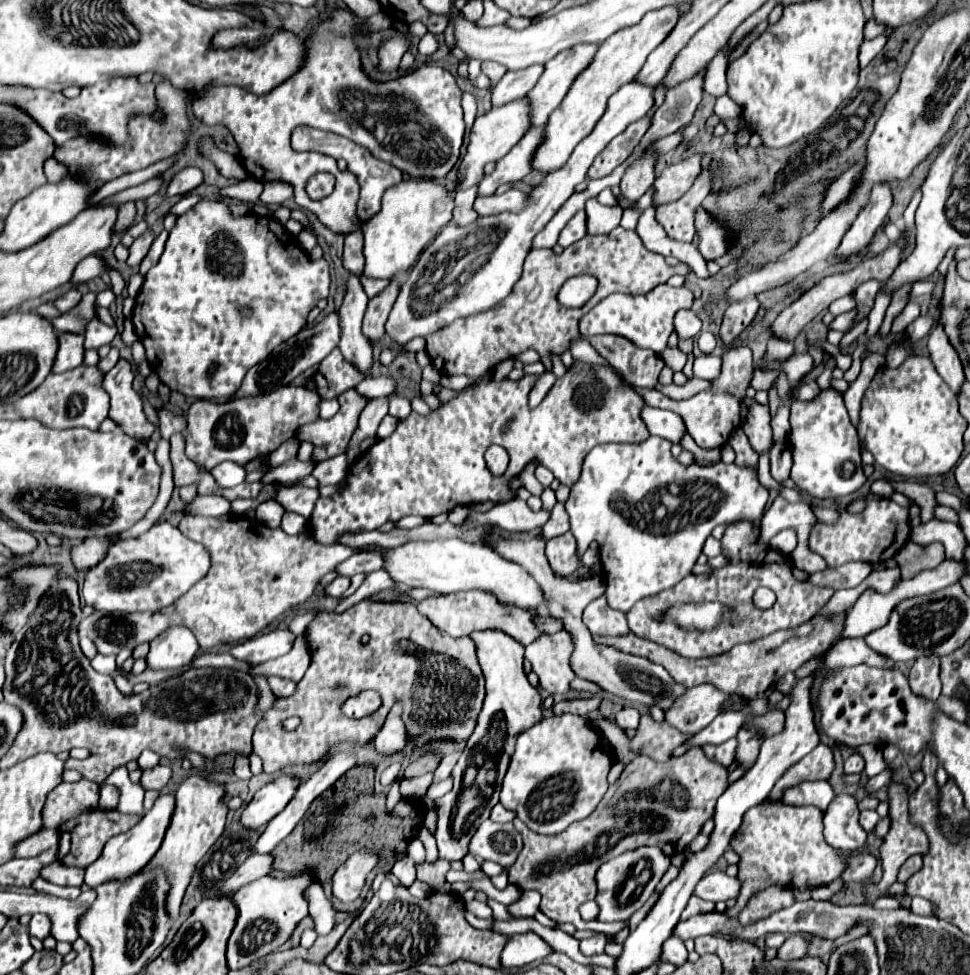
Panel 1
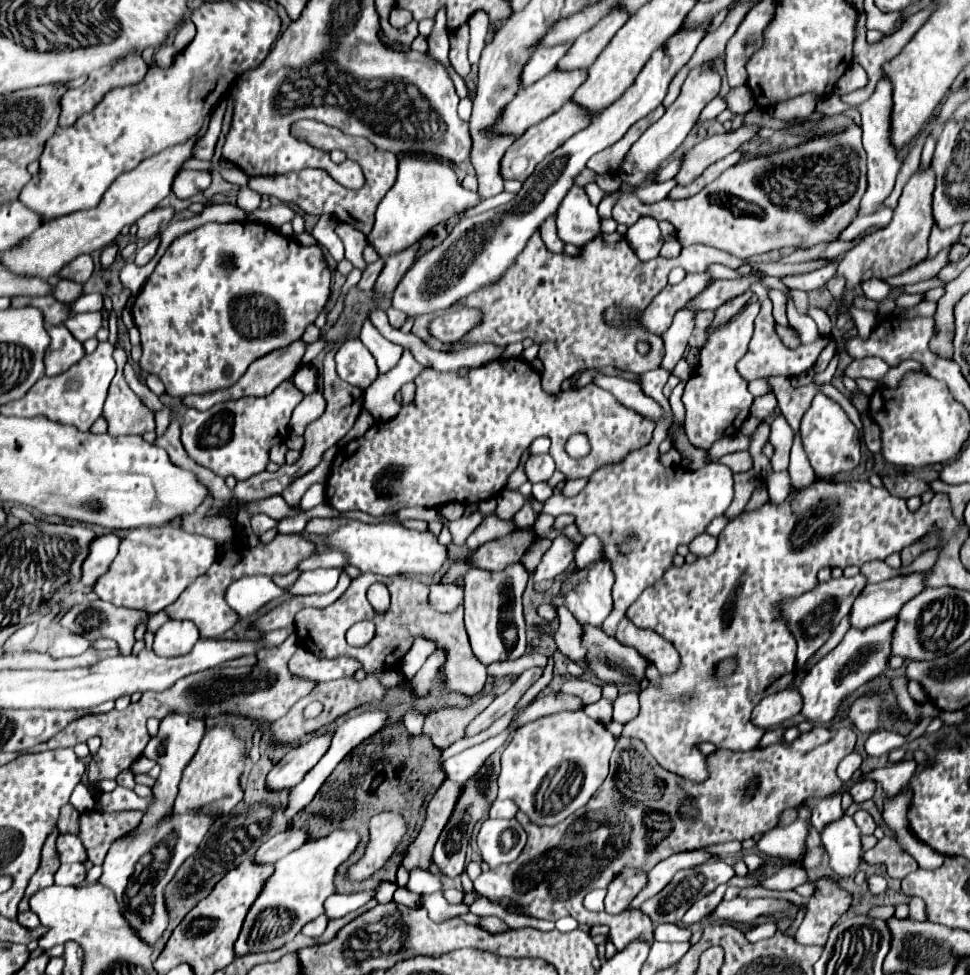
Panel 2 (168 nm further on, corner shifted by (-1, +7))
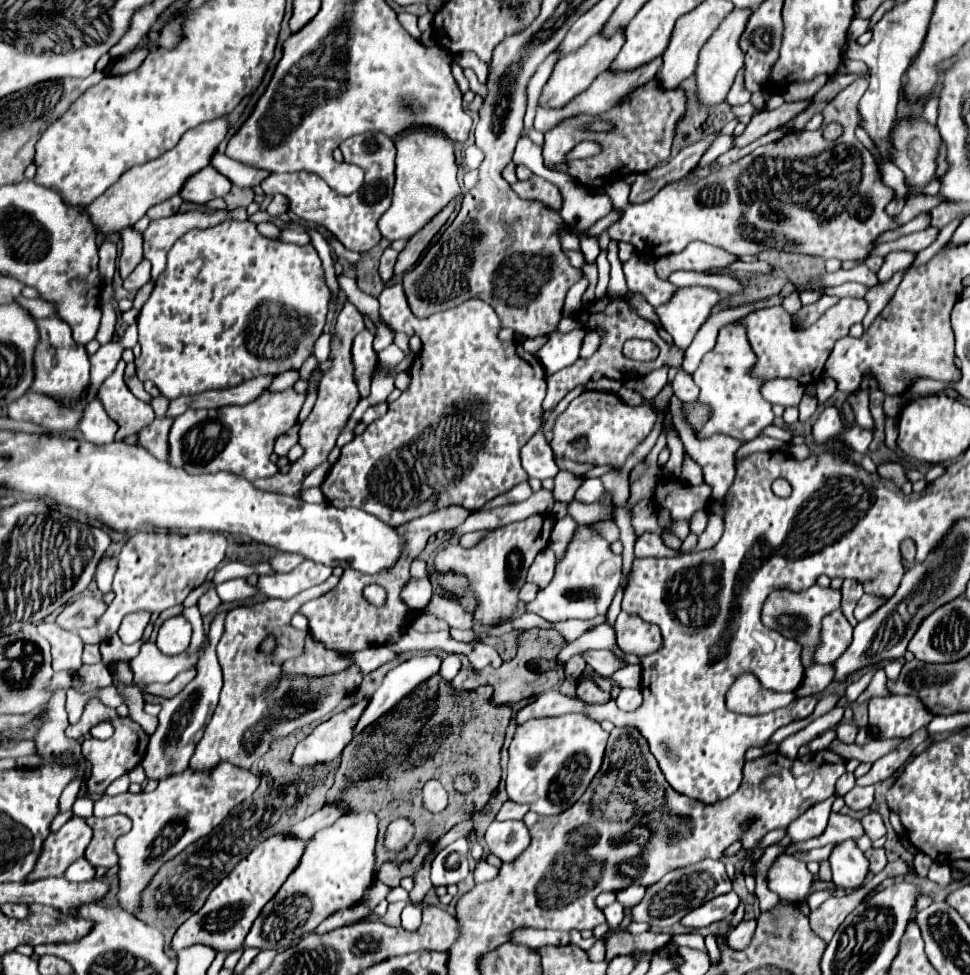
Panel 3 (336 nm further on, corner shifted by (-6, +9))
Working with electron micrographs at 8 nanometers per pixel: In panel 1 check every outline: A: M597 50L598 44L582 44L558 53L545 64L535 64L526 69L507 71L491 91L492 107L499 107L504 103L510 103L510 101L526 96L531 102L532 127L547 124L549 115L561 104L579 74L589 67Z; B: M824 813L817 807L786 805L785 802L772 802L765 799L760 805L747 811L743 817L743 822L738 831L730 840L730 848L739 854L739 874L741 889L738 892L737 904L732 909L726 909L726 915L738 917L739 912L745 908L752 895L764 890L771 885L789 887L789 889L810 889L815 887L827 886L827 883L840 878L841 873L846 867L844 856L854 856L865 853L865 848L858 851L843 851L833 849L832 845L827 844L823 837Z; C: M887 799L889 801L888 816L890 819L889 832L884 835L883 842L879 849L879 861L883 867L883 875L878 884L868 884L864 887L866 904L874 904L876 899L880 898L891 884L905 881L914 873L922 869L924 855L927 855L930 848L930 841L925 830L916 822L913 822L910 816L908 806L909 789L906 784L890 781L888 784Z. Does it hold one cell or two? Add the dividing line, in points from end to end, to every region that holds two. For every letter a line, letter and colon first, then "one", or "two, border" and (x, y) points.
A: two, border (544, 64), (543, 71), (526, 96)
B: one
C: two, border (922, 857), (919, 854), (913, 854), (899, 868), (896, 881)

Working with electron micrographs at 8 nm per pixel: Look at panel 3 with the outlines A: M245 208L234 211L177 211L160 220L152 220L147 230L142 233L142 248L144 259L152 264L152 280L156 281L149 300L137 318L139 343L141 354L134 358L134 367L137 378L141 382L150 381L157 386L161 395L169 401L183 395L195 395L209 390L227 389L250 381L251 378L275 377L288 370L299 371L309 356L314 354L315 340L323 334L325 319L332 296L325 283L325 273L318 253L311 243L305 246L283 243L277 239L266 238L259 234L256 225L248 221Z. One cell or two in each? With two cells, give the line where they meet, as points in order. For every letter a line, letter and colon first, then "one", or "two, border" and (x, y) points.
A: two, border (247, 221), (226, 219), (210, 227), (189, 229), (168, 250), (164, 268), (156, 281)

